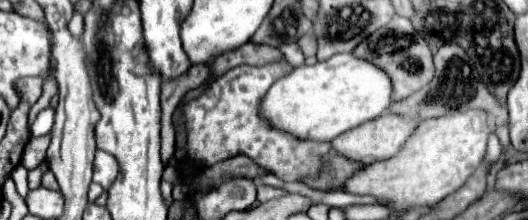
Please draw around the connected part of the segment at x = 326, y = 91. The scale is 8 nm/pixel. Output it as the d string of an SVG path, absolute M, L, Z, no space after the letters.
M352 52L336 54L314 66L298 66L290 76L276 80L262 100L260 112L264 118L298 138L334 140L336 136L390 112L392 80L376 64L360 60Z

